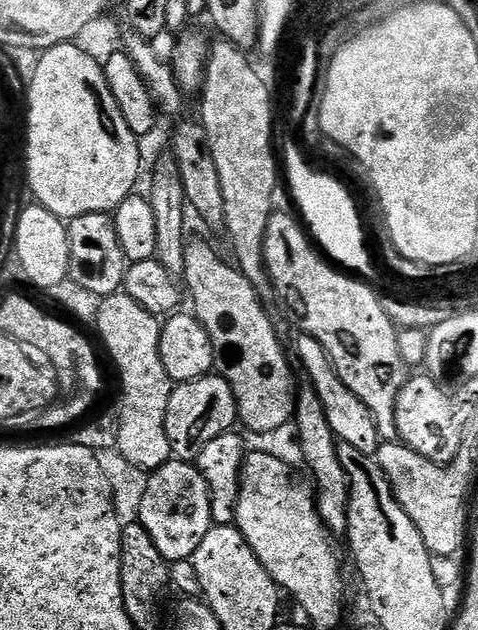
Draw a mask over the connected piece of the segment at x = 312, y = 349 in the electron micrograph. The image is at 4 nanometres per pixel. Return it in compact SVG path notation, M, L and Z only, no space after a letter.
M300 333L298 337L299 339L295 342L295 350L299 353L304 368L307 369L306 381L317 392L323 405L325 420L329 420L329 428L334 432L336 439L339 442L350 444L352 448L357 448L357 452L365 452L374 456L379 451L381 439L369 408L365 408L365 404L361 404L361 400L357 400L357 396L353 396L353 392L345 388L345 384L341 384L341 376L337 376L325 348L321 348L321 344L313 340L313 336Z

